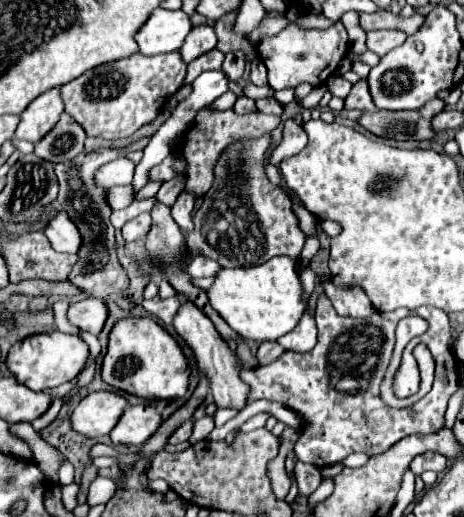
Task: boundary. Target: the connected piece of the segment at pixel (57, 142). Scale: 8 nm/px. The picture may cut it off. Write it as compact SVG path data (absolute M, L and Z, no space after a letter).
M62 114L58 124L36 144L36 154L48 162L66 162L84 150L84 128Z

